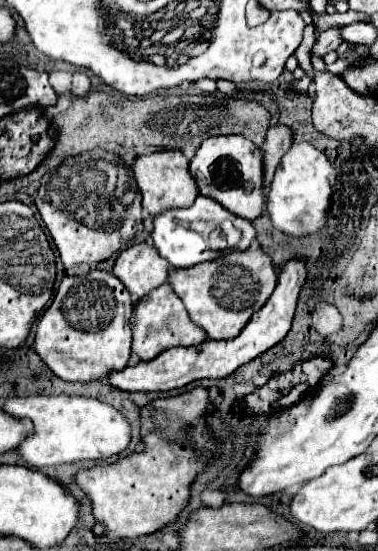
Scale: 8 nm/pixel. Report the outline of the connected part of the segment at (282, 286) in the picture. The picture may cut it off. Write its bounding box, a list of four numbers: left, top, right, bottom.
[109,259,307,391]

